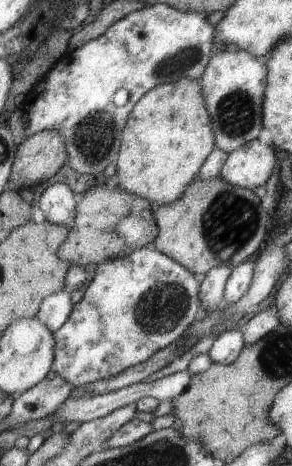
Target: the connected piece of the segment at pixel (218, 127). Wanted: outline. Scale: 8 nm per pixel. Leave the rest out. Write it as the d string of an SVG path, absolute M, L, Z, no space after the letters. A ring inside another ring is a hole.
M216 48L212 62L198 81L204 92L208 111L213 117L216 146L225 152L233 152L259 138L264 127L264 98L267 88L268 68L265 58L239 49L228 52Z

